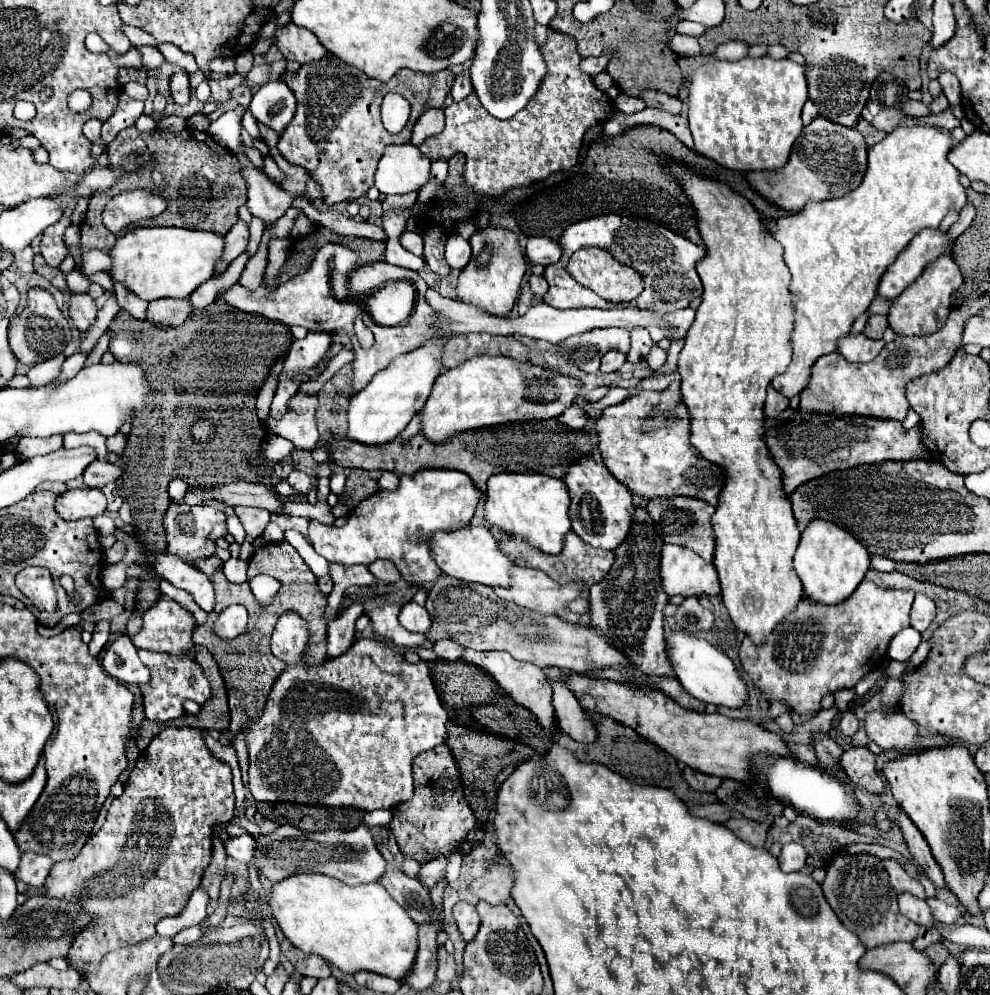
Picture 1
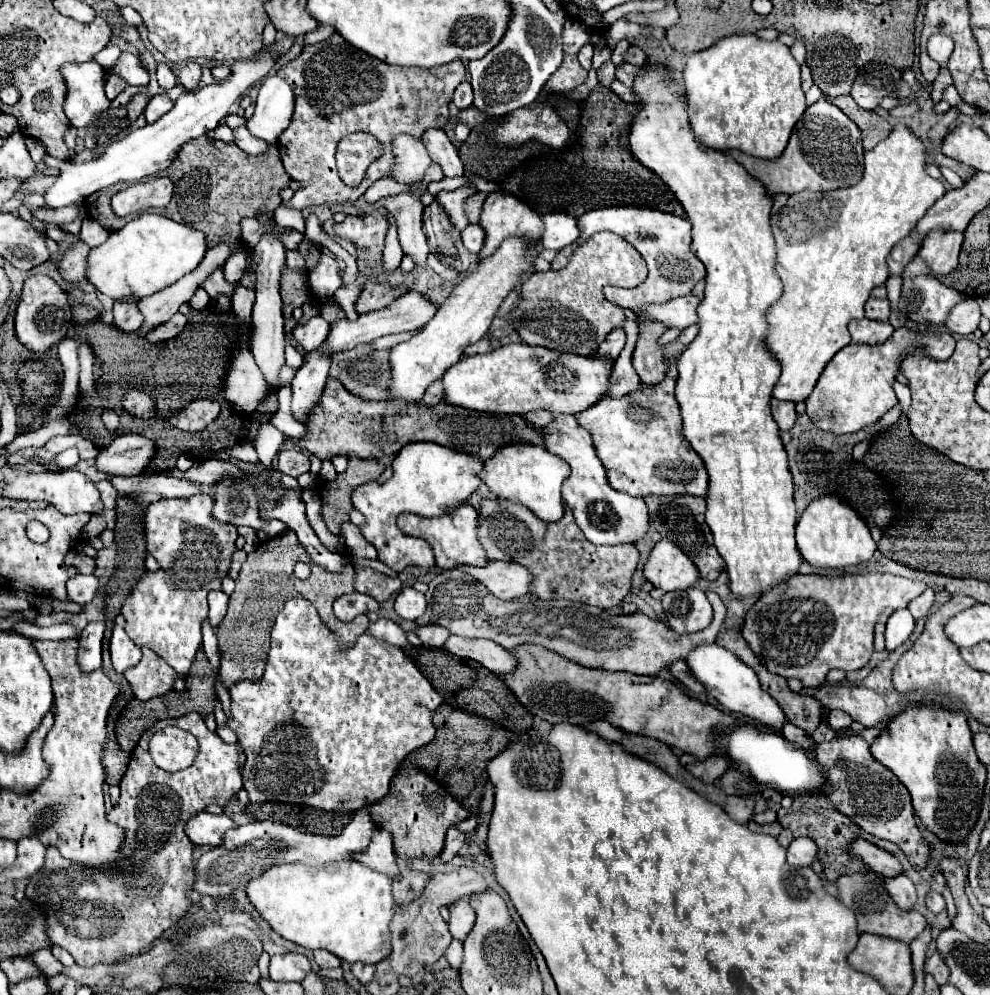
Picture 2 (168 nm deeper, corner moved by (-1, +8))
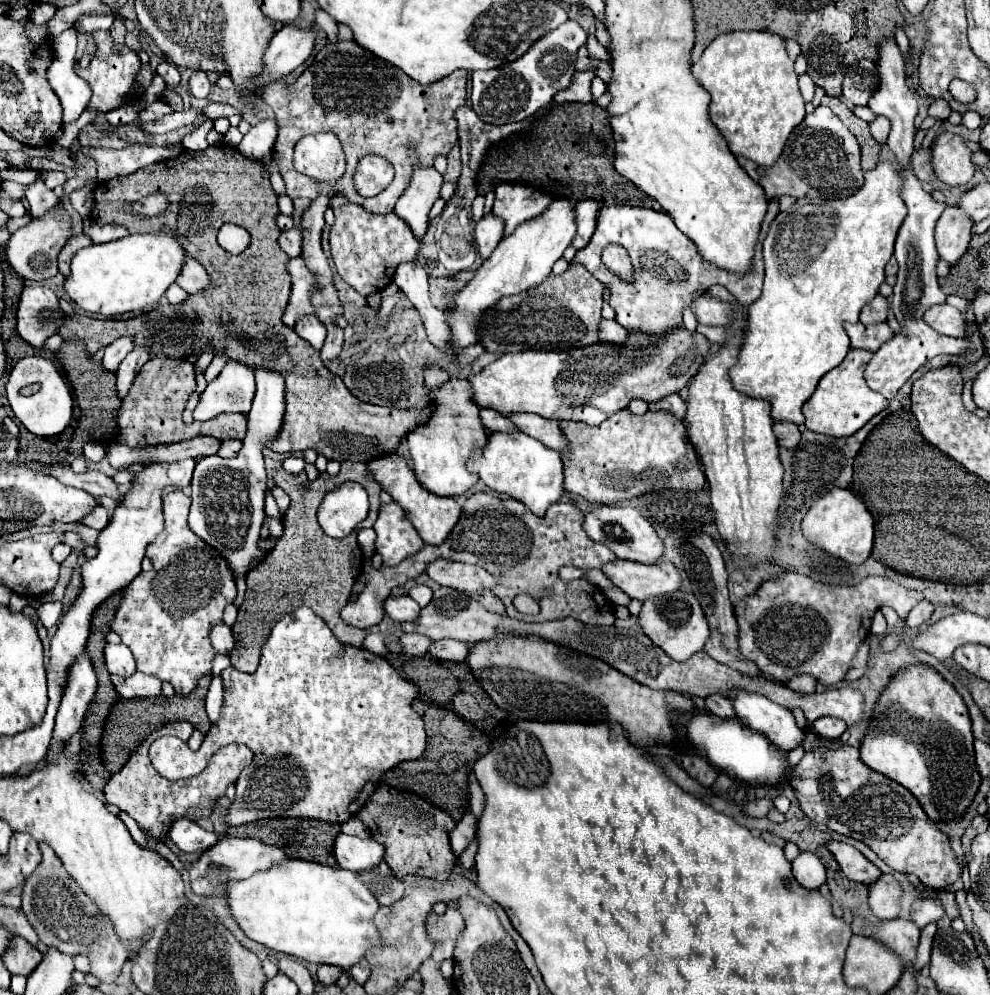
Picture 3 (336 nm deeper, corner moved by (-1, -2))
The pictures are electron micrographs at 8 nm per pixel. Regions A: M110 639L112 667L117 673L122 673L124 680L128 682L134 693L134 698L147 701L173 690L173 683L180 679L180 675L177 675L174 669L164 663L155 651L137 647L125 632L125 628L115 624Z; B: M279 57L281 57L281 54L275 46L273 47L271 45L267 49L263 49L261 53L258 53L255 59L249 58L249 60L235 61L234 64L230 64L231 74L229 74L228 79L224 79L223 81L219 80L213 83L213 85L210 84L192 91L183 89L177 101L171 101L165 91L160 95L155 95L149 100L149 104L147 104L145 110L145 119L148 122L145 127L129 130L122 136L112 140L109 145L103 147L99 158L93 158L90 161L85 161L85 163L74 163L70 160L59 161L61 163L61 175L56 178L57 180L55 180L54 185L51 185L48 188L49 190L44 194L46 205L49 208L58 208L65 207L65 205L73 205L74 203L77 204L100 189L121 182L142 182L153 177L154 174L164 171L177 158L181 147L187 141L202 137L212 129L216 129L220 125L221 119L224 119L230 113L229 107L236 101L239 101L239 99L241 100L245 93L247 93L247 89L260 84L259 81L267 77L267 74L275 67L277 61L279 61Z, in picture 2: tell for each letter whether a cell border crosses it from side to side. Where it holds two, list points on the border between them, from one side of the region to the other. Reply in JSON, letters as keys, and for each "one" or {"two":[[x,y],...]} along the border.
{"A":{"two":[[142,648],[138,662],[131,665],[122,674]]},"B":{"two":[[174,101],[169,110],[148,123]]}}

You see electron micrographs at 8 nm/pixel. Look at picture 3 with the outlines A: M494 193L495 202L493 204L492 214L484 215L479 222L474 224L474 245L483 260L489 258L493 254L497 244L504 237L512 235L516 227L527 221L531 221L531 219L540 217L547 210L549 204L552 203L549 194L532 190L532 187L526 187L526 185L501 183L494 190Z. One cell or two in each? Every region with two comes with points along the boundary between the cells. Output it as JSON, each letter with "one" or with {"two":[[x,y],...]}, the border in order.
{"A":{"two":[[491,214],[502,223],[504,236]]}}

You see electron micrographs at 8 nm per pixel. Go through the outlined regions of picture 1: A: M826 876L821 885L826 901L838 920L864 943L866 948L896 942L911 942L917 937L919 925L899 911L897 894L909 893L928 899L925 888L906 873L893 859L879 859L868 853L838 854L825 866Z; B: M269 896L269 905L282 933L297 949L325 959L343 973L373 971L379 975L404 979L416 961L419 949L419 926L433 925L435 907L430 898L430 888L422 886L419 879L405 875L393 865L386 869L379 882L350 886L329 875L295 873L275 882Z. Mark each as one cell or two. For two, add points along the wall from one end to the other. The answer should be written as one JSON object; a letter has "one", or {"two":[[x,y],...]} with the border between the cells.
{"A":{"two":[[883,861],[882,863],[888,875],[890,885],[896,894]]},"B":{"two":[[378,882],[398,904],[418,926]]}}

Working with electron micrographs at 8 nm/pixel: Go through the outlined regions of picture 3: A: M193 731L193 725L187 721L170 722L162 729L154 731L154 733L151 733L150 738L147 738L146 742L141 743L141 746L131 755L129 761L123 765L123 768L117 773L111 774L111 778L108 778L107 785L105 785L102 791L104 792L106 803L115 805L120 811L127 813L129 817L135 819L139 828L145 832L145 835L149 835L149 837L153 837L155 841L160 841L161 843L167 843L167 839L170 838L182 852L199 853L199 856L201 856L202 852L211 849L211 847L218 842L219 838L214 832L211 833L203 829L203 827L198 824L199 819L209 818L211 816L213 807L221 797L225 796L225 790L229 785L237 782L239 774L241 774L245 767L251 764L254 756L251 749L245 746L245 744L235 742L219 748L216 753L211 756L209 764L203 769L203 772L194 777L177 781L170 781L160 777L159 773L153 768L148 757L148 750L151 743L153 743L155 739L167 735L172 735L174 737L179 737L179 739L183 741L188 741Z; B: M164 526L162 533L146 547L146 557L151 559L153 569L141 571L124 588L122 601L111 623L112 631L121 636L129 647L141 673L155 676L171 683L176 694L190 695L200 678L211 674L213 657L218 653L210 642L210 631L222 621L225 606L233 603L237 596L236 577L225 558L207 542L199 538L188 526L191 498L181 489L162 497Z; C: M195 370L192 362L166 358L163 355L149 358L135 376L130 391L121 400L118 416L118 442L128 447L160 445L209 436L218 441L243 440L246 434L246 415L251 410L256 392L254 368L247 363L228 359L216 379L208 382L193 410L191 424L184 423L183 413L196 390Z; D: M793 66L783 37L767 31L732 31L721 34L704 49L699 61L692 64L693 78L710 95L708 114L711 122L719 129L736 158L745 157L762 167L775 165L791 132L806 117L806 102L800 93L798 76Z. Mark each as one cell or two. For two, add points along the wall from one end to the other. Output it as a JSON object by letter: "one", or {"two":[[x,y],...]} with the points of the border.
{"A":{"two":[[197,822],[189,818],[178,818],[168,828],[167,834],[170,837]]},"B":"one","C":{"two":[[245,416],[239,412],[222,412],[206,420],[194,420]]},"D":"one"}

